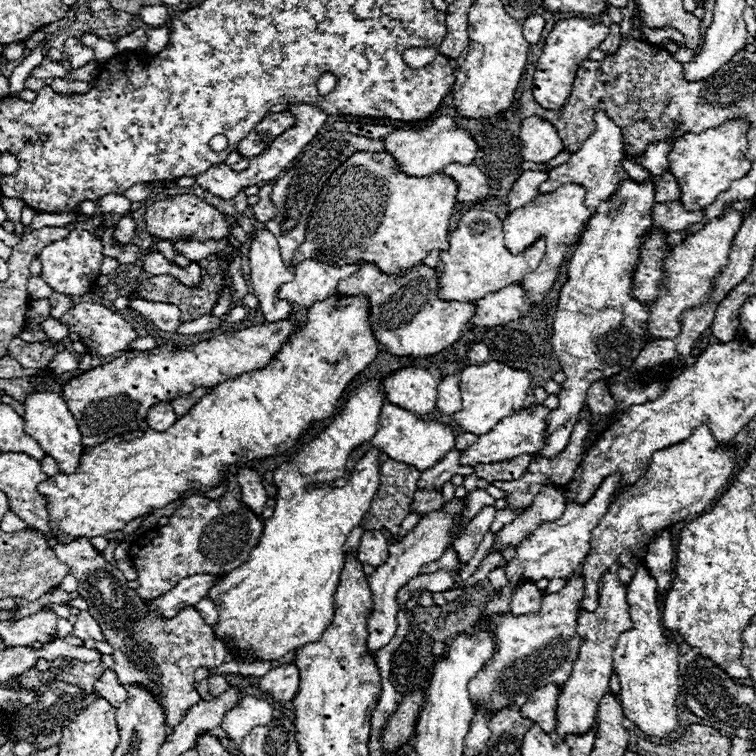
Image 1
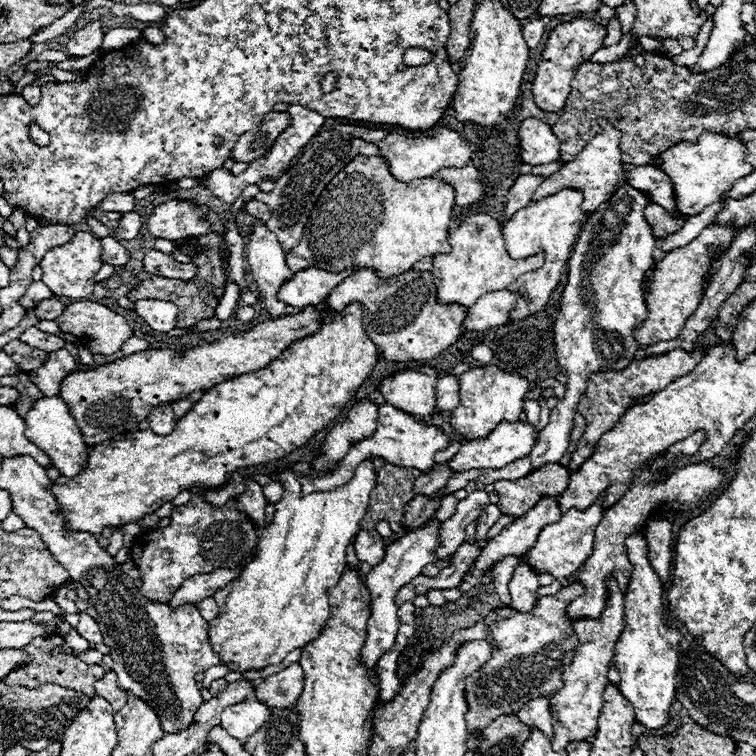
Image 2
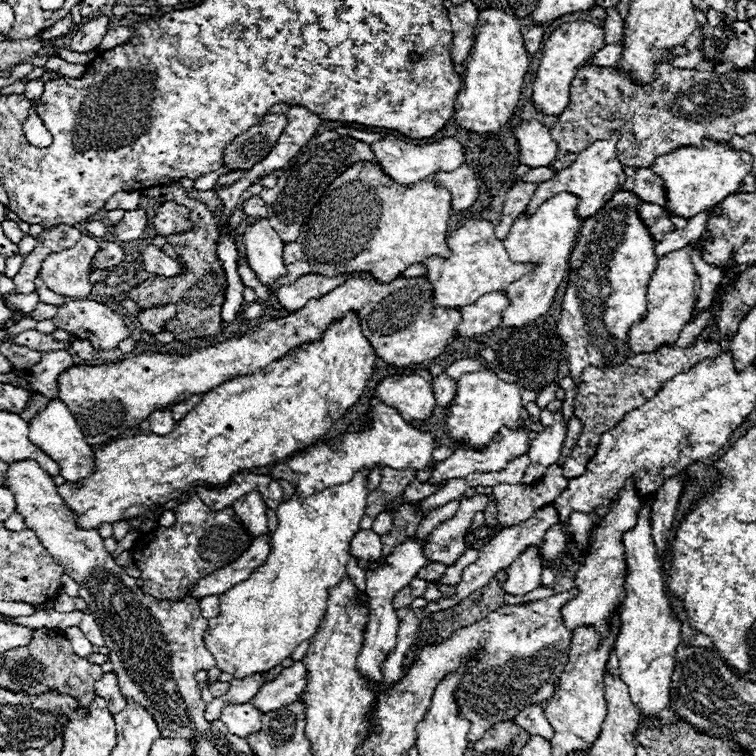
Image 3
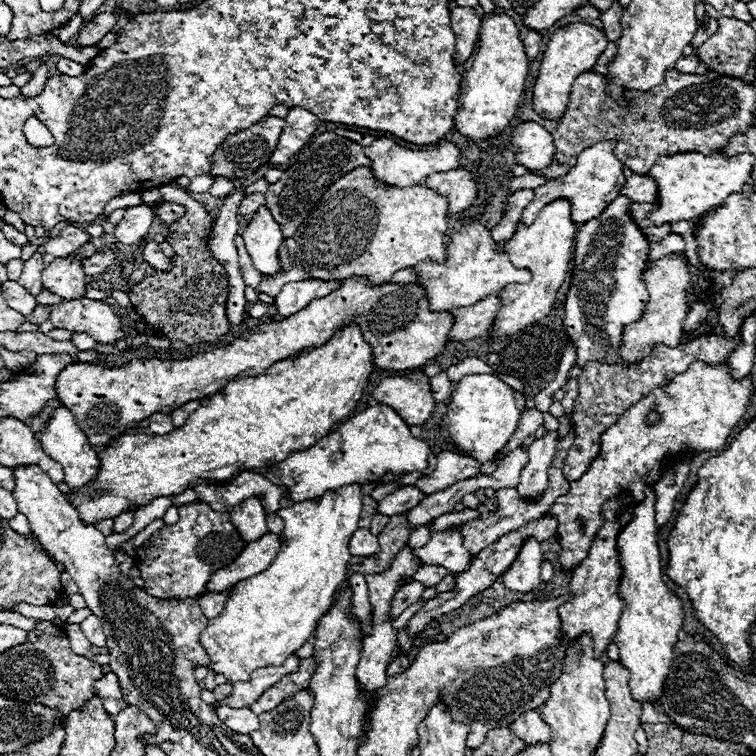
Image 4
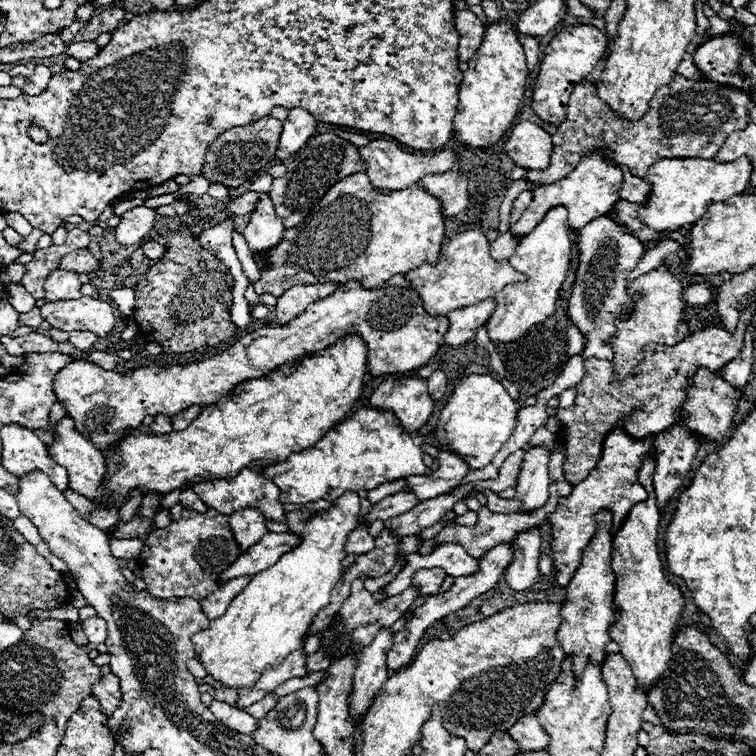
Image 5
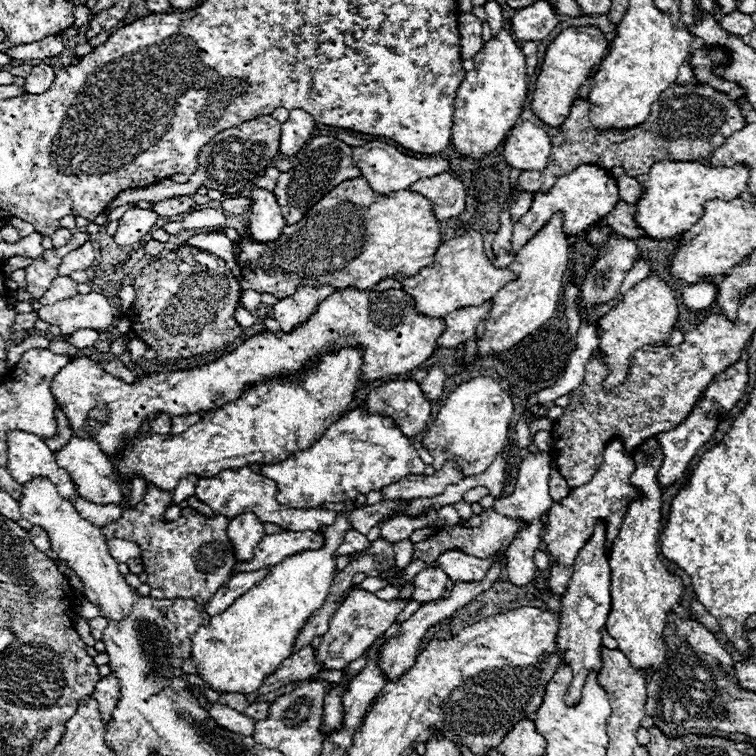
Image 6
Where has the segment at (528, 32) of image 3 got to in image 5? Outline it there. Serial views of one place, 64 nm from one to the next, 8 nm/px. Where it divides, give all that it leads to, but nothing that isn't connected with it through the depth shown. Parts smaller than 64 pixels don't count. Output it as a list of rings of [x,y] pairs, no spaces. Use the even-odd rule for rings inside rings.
[[[520,36],[520,44],[526,52],[526,60],[528,60],[528,68],[532,70],[538,64],[538,56],[540,56],[540,44],[536,38],[532,36]]]

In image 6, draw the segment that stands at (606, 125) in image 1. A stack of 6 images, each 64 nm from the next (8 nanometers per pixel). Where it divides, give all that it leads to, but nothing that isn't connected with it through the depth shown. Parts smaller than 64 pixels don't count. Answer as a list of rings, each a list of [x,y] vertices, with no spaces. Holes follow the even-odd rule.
[[[580,164],[572,174],[562,176],[556,180],[552,190],[548,192],[536,192],[532,208],[518,220],[512,228],[512,252],[516,254],[552,216],[552,212],[564,212],[564,232],[568,236],[584,232],[590,224],[604,218],[610,210],[614,210],[618,196],[618,182],[614,176],[610,176],[608,170],[596,166],[596,164]]]

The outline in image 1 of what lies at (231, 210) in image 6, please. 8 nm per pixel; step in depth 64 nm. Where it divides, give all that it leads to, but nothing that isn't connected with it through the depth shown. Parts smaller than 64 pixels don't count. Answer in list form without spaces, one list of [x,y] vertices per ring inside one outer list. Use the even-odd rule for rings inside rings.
[[[272,184],[262,186],[260,192],[258,192],[258,196],[260,196],[260,200],[258,200],[258,204],[252,206],[252,212],[254,212],[254,216],[256,216],[260,222],[268,222],[268,220],[272,220],[272,218],[276,216],[276,212],[278,212],[278,208],[276,208],[274,202],[272,202]]]

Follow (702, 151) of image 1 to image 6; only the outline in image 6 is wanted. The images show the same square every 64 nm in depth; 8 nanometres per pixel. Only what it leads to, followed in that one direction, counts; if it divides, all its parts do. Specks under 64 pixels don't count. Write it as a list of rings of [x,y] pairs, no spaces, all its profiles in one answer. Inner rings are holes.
[[[700,160],[692,162],[656,162],[646,176],[636,178],[644,186],[644,194],[636,204],[634,220],[640,228],[646,230],[648,238],[672,238],[690,230],[700,216],[704,214],[706,200],[732,200],[746,190],[750,172],[744,164],[736,164],[730,168],[706,166]]]

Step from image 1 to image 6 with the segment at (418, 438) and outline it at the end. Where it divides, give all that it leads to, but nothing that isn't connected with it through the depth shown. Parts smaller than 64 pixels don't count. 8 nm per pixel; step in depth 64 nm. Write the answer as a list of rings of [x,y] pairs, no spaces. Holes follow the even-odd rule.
[[[352,410],[344,414],[338,422],[334,422],[314,446],[292,454],[280,464],[262,466],[260,474],[276,482],[276,500],[280,504],[286,504],[290,508],[318,508],[322,502],[346,502],[354,500],[358,494],[381,490],[388,484],[402,480],[408,474],[424,474],[424,468],[426,464],[420,460],[412,440],[402,434],[402,430],[390,416],[376,416],[364,410]]]

